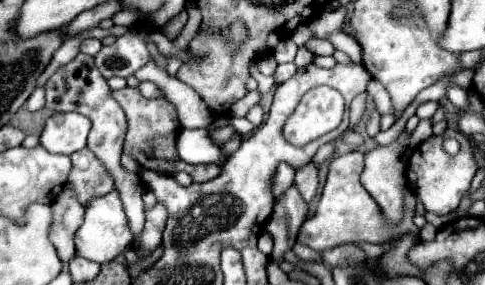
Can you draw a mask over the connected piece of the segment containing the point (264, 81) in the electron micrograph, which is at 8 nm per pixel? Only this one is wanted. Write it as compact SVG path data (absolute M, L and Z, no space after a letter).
M252 63L254 65L251 66L250 72L251 77L258 81L258 90L261 92L270 92L272 88L275 86L275 81L272 76L265 76L261 74L258 70L257 63Z

